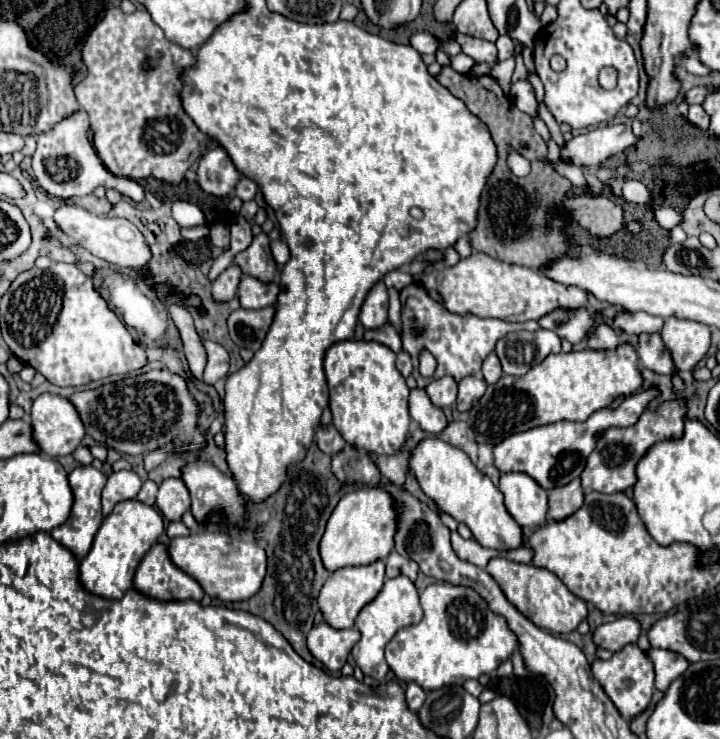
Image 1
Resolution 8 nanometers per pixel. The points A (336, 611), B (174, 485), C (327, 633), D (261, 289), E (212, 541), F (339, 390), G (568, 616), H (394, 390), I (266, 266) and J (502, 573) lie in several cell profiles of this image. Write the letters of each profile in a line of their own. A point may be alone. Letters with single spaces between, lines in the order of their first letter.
A
B
C
D
E
F H
G J
I

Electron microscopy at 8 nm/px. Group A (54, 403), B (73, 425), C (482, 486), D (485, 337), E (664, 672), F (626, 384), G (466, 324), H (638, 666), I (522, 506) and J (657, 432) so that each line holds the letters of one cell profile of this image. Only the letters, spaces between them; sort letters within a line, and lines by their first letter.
A B
C
D G
E
F
H
I
J

